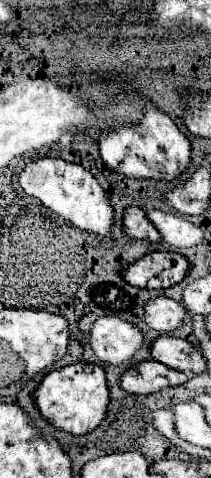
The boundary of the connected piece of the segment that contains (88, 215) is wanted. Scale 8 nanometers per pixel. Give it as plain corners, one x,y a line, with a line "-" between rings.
46,156
46,158
40,158
40,160
34,160
34,162
26,164
24,170
20,172
18,184
22,186
22,190
28,196
38,198
46,208
50,208
52,212
70,220
78,228
94,232
98,236
108,236
110,234
112,216
114,216
112,212
114,210
110,206
110,200
108,200
106,192
98,184
98,180
84,166
66,162
62,158
48,158

